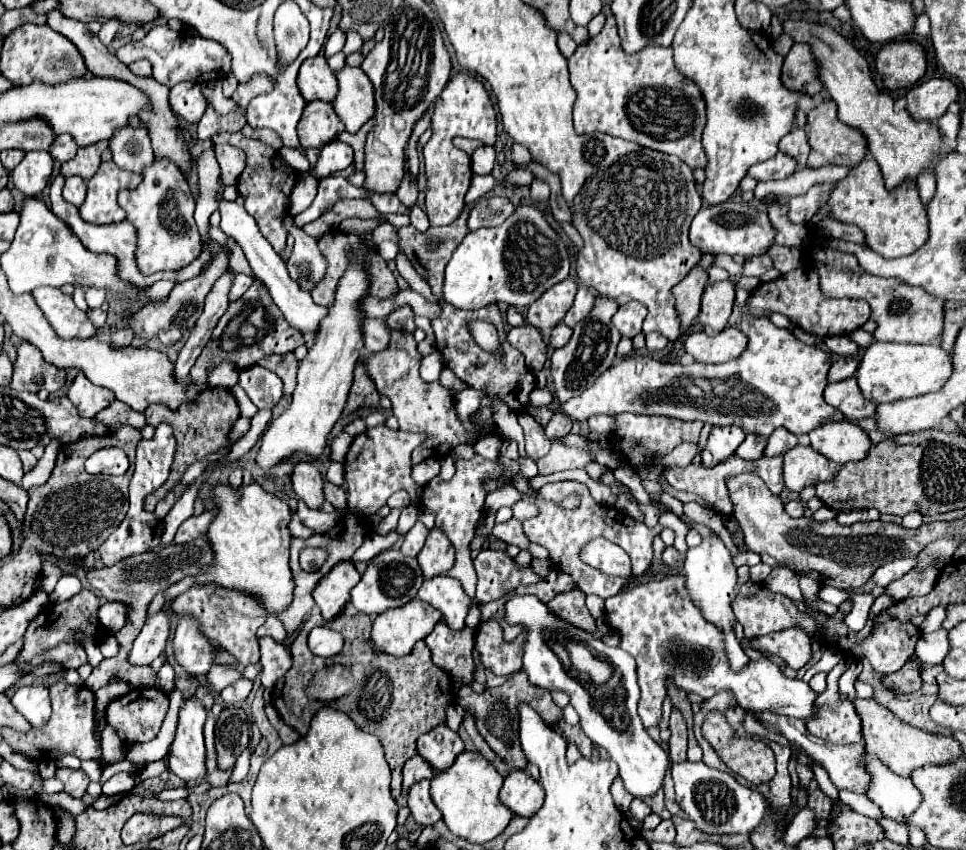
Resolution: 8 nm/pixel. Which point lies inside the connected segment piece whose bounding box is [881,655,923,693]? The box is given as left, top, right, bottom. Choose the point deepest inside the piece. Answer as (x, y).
(907, 680)

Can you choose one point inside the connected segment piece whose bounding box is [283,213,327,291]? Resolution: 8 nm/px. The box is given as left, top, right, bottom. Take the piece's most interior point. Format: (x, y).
(306, 266)

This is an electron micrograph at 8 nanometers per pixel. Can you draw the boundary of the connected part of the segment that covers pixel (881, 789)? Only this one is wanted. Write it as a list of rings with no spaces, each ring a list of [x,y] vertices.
[[[869,755],[863,757],[865,767],[873,775],[873,785],[867,791],[867,797],[877,803],[885,817],[905,823],[913,811],[921,805],[921,791],[913,785],[911,779],[897,777],[877,759]]]

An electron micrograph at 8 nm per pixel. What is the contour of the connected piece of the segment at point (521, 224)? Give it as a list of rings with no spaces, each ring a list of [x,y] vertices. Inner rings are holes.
[[[517,207],[515,213],[499,227],[481,227],[465,235],[465,239],[455,249],[453,257],[445,267],[443,301],[457,309],[481,309],[489,303],[527,307],[535,303],[549,287],[567,279],[569,275],[569,253],[561,237],[549,227],[543,213],[537,207]]]

